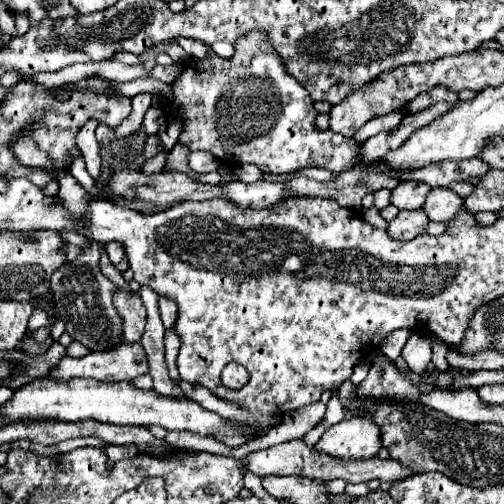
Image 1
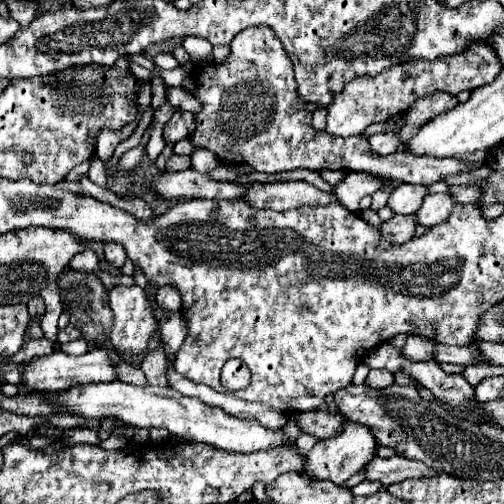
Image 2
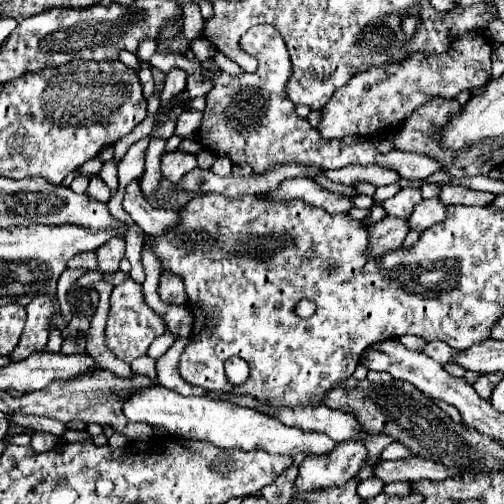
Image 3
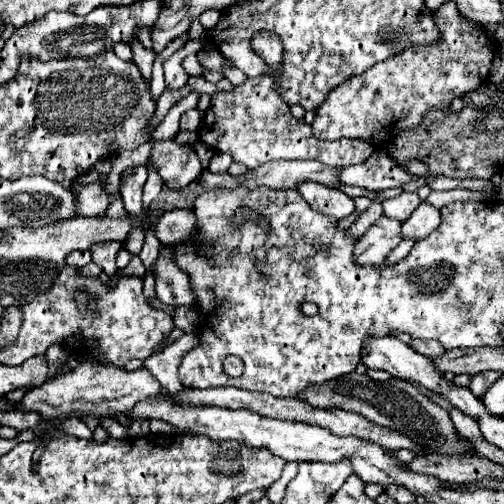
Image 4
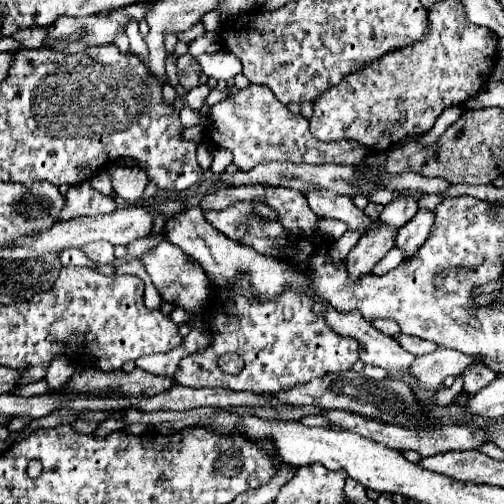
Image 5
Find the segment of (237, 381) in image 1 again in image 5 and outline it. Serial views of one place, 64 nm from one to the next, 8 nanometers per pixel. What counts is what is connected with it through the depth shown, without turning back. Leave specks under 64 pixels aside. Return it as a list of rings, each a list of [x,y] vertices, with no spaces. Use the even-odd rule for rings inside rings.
[[[224,354],[224,356],[220,356],[220,360],[218,360],[218,368],[222,370],[222,372],[226,372],[226,374],[236,374],[236,372],[241,372],[244,367],[244,362],[240,356],[236,356],[236,354]]]

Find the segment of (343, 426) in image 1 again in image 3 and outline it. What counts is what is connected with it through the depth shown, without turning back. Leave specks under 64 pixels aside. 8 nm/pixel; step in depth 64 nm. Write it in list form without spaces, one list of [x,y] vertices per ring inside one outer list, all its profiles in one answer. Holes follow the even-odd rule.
[[[346,440],[326,456],[304,458],[300,464],[300,474],[294,480],[294,486],[300,490],[298,496],[312,490],[346,484],[360,472],[366,456],[368,450],[360,440]]]

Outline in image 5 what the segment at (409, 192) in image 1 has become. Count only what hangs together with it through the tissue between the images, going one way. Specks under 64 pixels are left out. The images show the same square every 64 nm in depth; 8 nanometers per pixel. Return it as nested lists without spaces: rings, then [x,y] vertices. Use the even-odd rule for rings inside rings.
[[[398,198],[396,202],[388,204],[380,216],[384,224],[392,224],[394,228],[402,228],[414,214],[418,212],[418,202],[414,198]]]

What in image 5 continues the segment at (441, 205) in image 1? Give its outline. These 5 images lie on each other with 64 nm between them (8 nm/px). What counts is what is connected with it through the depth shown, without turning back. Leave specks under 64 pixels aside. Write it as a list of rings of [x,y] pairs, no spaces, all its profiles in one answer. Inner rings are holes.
[[[418,210],[418,214],[396,232],[396,248],[404,252],[404,260],[412,258],[418,248],[428,238],[434,224],[434,212],[430,210]]]

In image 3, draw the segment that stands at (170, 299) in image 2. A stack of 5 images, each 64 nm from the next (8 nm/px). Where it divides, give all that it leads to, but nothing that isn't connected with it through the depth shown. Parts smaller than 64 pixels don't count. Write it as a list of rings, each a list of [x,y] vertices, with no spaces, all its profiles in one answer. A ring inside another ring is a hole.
[[[168,272],[160,274],[158,294],[160,294],[160,300],[166,304],[186,304],[188,302],[188,296],[184,292],[184,282],[180,280],[180,276],[168,276]]]

